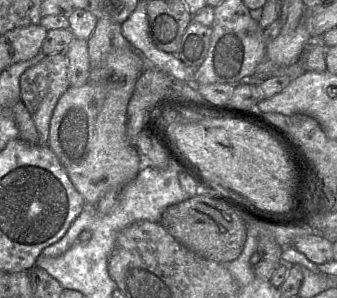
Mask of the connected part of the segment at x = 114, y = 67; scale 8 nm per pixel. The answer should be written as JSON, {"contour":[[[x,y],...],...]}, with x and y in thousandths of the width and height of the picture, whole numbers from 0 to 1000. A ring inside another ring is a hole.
{"contour":[[[341,164],[306,195],[288,228],[270,232],[264,265],[249,289],[208,289],[178,326],[157,372],[142,487],[172,527],[258,691],[285,691],[318,641],[389,611],[427,554],[424,530],[377,456],[374,372],[401,279],[430,218],[424,191],[401,168]]]}

